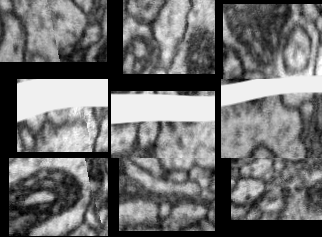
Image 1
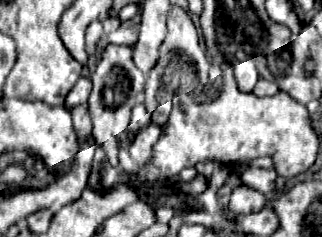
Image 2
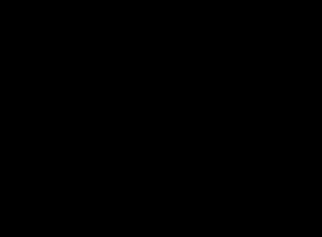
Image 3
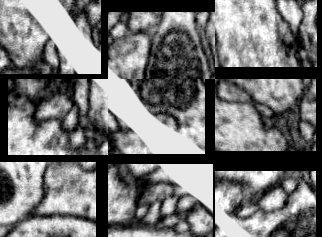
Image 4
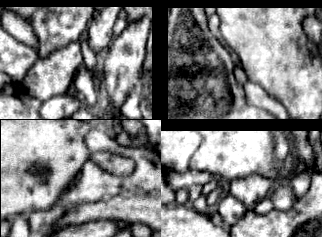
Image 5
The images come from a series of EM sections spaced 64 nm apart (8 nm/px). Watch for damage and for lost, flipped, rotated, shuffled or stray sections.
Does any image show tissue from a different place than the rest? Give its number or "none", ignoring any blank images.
none

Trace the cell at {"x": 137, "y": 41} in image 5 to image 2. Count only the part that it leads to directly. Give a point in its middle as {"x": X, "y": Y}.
{"x": 117, "y": 83}

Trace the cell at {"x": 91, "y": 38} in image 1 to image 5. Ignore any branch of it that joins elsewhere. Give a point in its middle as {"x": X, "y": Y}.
{"x": 62, "y": 108}

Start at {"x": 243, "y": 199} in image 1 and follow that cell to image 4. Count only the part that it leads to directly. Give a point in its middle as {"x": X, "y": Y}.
{"x": 203, "y": 222}

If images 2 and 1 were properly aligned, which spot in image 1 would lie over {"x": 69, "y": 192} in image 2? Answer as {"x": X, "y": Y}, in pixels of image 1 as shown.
{"x": 72, "y": 222}

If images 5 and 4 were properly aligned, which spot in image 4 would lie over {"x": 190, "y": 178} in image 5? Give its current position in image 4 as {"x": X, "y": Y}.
{"x": 153, "y": 193}

